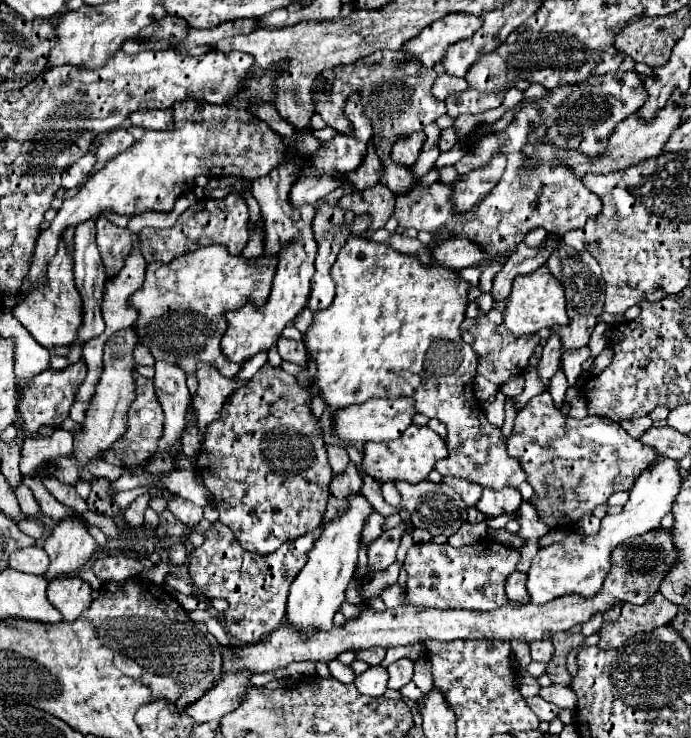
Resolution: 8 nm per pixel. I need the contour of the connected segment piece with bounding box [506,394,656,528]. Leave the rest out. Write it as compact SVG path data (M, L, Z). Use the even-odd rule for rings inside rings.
M550 394L534 396L518 412L506 446L508 454L518 458L526 470L526 480L536 490L530 502L550 528L576 526L598 504L606 504L610 494L630 490L634 478L656 460L652 446L628 436L614 420L604 416L586 416L584 420L562 418L560 410L552 406Z

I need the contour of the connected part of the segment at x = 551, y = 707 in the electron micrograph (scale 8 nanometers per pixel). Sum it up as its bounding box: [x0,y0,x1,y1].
[526,696,560,722]

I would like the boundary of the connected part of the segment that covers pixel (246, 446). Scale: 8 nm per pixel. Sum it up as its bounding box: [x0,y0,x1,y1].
[196,366,332,554]

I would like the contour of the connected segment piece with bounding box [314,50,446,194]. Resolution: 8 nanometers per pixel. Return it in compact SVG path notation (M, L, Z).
M380 50L370 54L368 58L360 58L354 64L338 66L334 68L334 78L324 78L320 86L314 90L314 102L316 112L324 118L324 122L334 128L336 132L352 132L352 124L348 124L348 118L344 116L344 104L348 102L348 96L352 92L360 92L364 112L370 116L374 134L372 144L376 144L376 152L382 160L382 178L380 182L388 188L392 188L394 194L406 194L408 188L418 180L406 166L398 166L390 160L390 144L394 144L396 138L412 134L416 130L424 130L424 126L432 124L438 116L446 114L446 104L436 100L432 94L432 84L436 80L436 72L430 68L424 72L420 68L420 76L404 76L400 68L396 68L396 56L398 52Z

